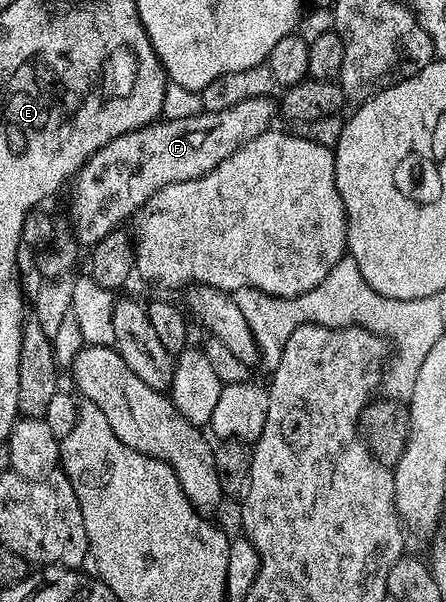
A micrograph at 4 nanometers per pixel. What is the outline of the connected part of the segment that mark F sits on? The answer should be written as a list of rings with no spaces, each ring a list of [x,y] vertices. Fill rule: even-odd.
[[[270,96],[248,98],[228,110],[219,112],[202,112],[192,118],[176,118],[165,120],[159,118],[152,124],[132,130],[128,134],[120,134],[120,138],[112,138],[100,150],[96,150],[87,158],[85,164],[73,177],[74,189],[70,192],[70,224],[72,235],[79,245],[93,246],[100,242],[109,232],[115,231],[126,219],[133,217],[139,208],[152,198],[164,186],[176,182],[188,182],[216,170],[224,158],[228,158],[240,146],[252,142],[252,138],[260,138],[260,134],[271,131],[270,124],[276,120],[276,104]]]

